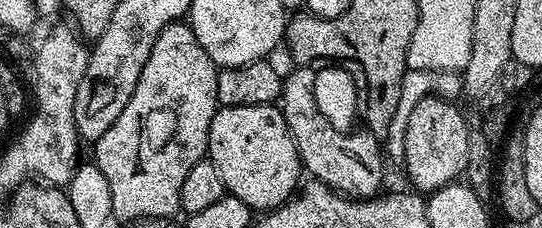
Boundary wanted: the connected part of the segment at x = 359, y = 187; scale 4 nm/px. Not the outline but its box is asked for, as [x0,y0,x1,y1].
[279,65,385,199]

